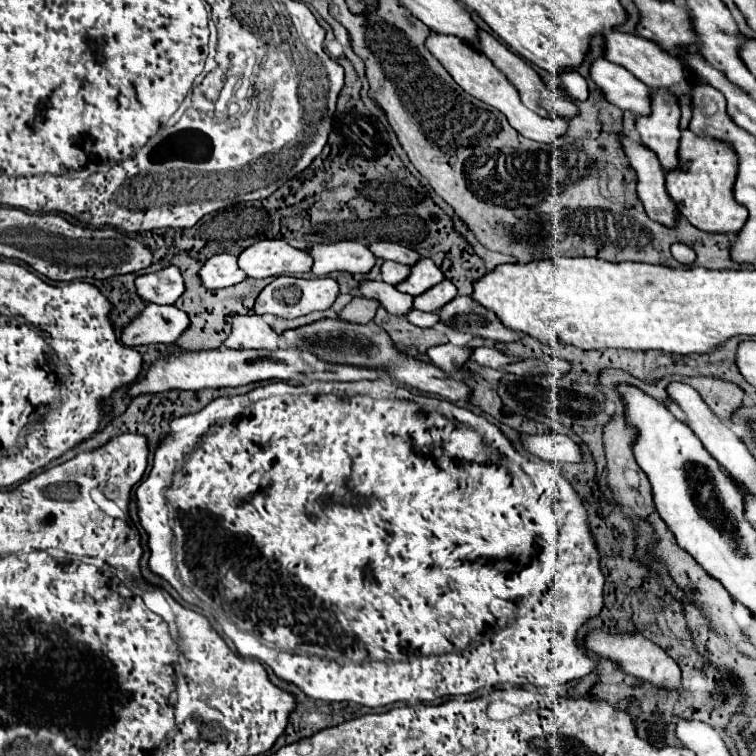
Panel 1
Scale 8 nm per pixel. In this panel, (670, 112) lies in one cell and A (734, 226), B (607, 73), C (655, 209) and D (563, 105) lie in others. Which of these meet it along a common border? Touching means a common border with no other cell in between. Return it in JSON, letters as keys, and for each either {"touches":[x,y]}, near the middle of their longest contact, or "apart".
{"A":{"touches":[678,154]},"B":{"touches":[651,106]},"C":{"touches":[656,156]},"D":"apart"}

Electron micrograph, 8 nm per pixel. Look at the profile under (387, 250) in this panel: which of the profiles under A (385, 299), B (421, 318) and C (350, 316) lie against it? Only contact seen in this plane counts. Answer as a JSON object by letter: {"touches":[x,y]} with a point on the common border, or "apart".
{"A":"apart","B":"apart","C":"apart"}

